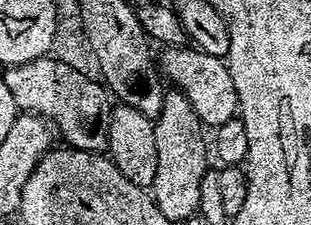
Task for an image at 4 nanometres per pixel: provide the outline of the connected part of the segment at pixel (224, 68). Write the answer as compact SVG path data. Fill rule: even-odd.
M191 45L169 47L161 51L161 55L158 55L159 74L175 90L181 91L187 97L205 128L215 129L226 121L237 118L238 104L234 80L230 78L228 64L221 56L200 51Z

